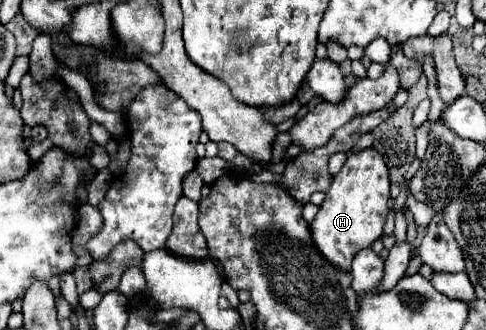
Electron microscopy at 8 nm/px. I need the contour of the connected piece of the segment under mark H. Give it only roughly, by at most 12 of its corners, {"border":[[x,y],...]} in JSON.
{"border":[[349,153],[311,223],[321,255],[349,271],[383,235],[389,173]]}

